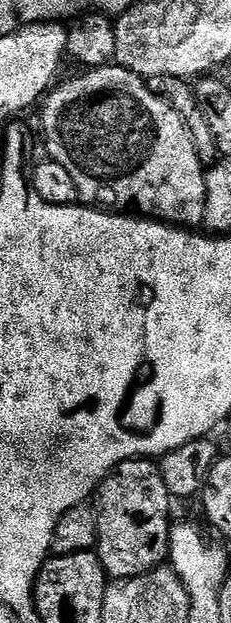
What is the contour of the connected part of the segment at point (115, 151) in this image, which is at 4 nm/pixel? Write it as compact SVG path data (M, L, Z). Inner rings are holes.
M120 63L101 65L98 69L86 68L84 71L81 71L78 77L73 77L70 81L63 81L44 98L43 104L40 106L40 109L42 108L41 125L45 128L45 149L49 152L46 154L55 163L67 167L67 171L75 179L75 187L77 188L80 204L86 207L96 207L102 211L140 215L145 219L164 221L178 227L200 226L204 222L205 208L207 207L207 183L205 182L205 170L207 167L199 159L197 148L195 147L195 139L191 135L189 128L186 127L185 121L179 115L179 111L175 111L164 97L152 93L146 78L127 71Z

